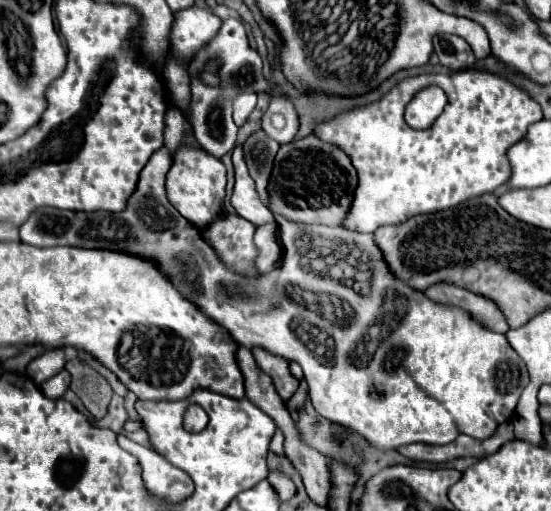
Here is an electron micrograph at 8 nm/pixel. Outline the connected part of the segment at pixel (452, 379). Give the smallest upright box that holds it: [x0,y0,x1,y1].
[19,106,529,450]

